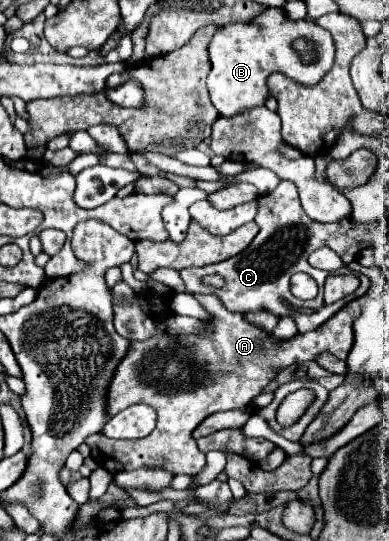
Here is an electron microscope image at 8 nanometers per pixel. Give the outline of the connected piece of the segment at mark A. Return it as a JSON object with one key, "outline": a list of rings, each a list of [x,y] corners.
{"outline":[[[369,294],[361,296],[359,300],[349,302],[341,312],[333,316],[333,320],[325,322],[321,328],[307,332],[307,334],[297,334],[295,338],[287,342],[275,342],[271,334],[265,334],[257,326],[249,324],[243,320],[243,316],[225,312],[223,304],[219,302],[217,296],[195,296],[213,316],[217,316],[215,324],[211,324],[211,330],[205,336],[153,336],[145,342],[133,342],[129,348],[129,354],[121,360],[117,366],[117,372],[113,376],[113,384],[109,386],[109,396],[107,396],[107,412],[115,416],[123,408],[143,402],[151,404],[157,410],[157,426],[155,430],[137,440],[113,440],[103,434],[93,434],[85,440],[85,444],[91,448],[91,456],[99,466],[105,466],[109,472],[119,472],[119,470],[133,470],[139,466],[161,466],[171,470],[173,474],[199,474],[205,468],[205,454],[199,452],[195,440],[193,440],[193,430],[205,420],[205,416],[219,412],[219,410],[235,410],[235,408],[245,408],[261,390],[269,384],[269,380],[275,376],[279,368],[291,366],[291,364],[301,364],[307,360],[315,360],[315,356],[323,350],[331,352],[335,358],[345,360],[351,346],[353,346],[353,322],[361,314],[363,304],[367,302]]]}

